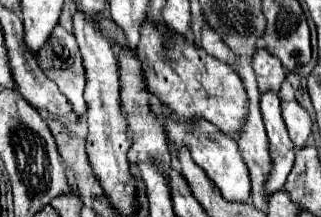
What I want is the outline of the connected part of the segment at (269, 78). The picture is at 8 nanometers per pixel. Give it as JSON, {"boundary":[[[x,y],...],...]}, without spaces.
{"boundary":[[[258,49],[252,65],[254,65],[254,73],[256,73],[260,93],[266,93],[266,91],[278,93],[280,85],[282,85],[282,81],[286,77],[280,59],[270,55],[266,49]]]}

